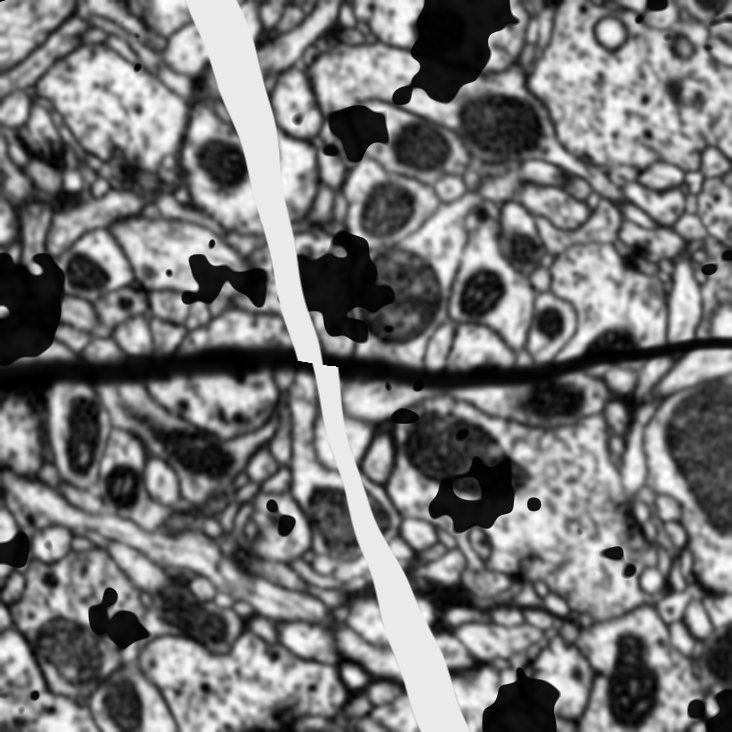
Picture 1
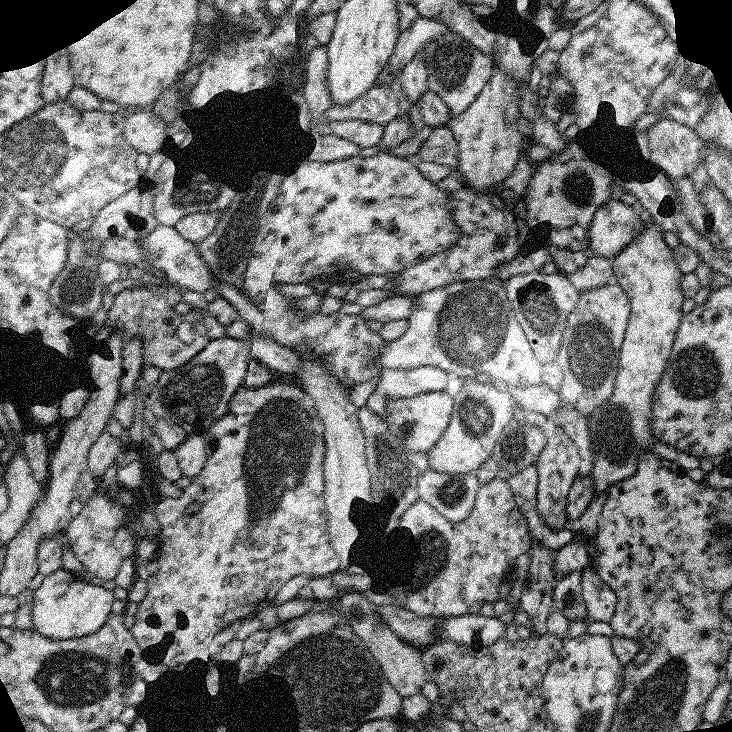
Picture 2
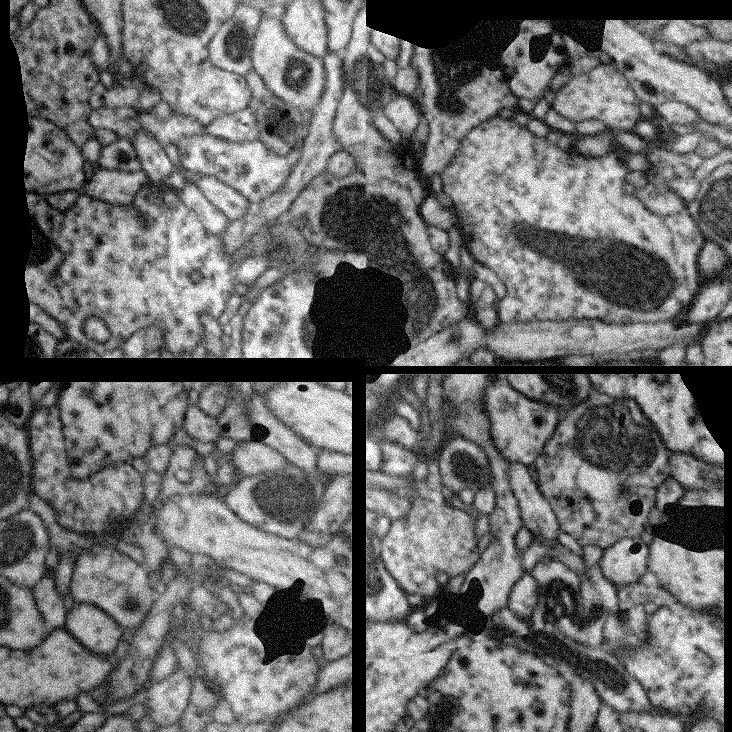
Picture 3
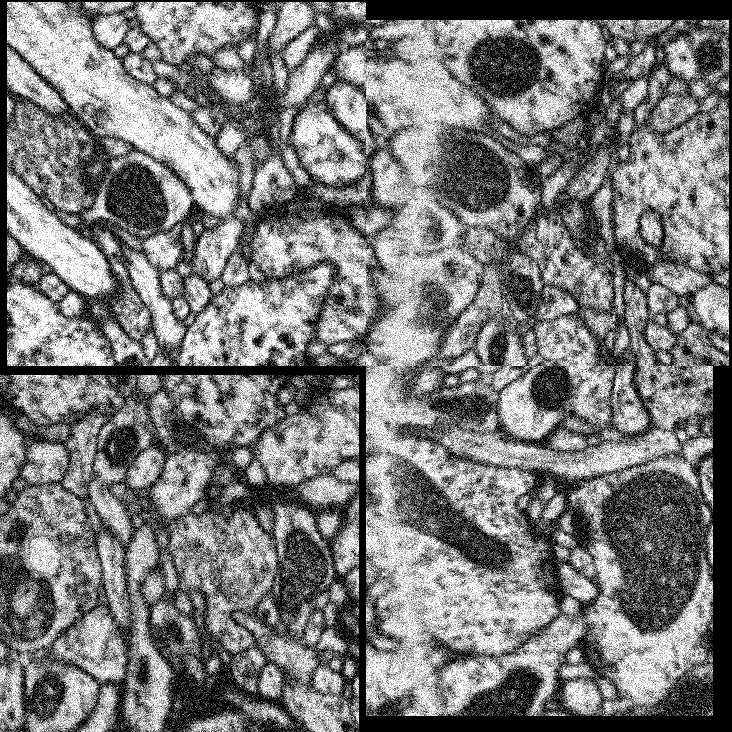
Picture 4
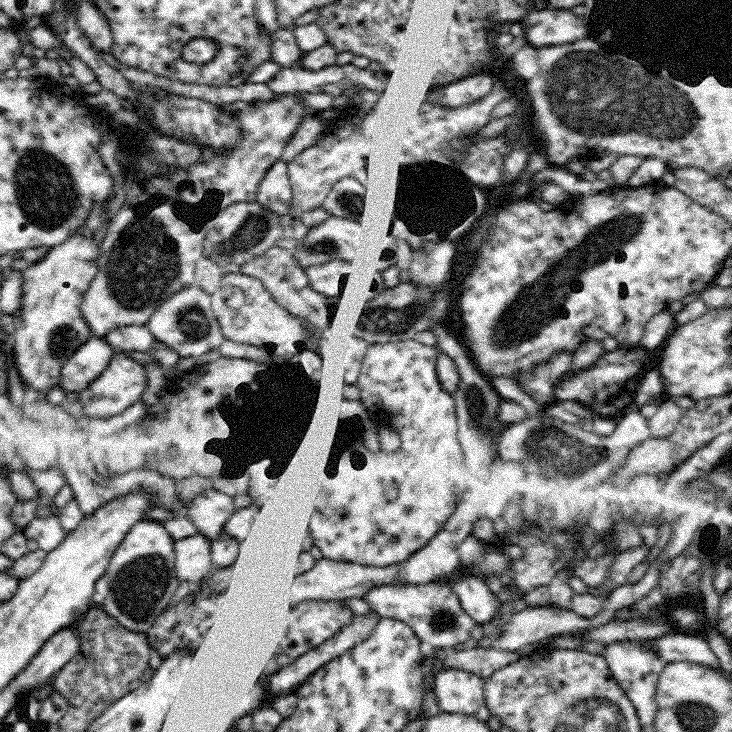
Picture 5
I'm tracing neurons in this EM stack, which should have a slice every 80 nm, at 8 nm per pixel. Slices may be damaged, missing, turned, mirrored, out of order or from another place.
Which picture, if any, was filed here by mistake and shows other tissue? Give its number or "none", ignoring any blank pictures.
none

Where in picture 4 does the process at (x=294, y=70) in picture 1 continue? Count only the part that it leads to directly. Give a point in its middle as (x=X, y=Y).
(x=352, y=109)

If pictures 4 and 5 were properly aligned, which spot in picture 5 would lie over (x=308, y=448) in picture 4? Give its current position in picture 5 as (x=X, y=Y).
(x=431, y=425)

